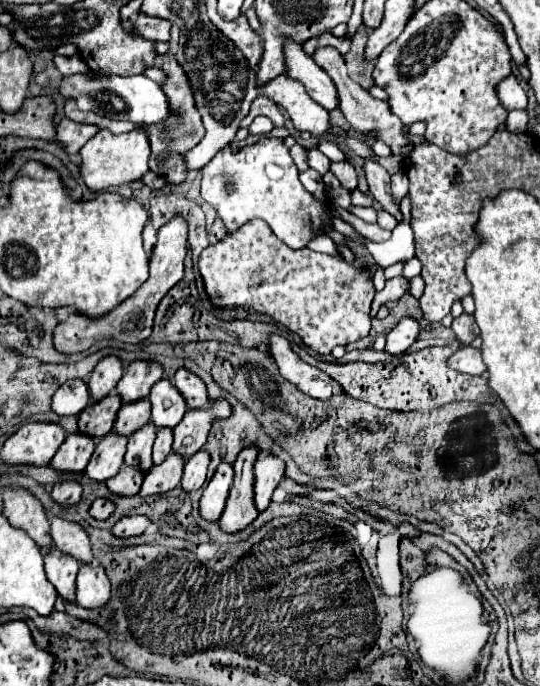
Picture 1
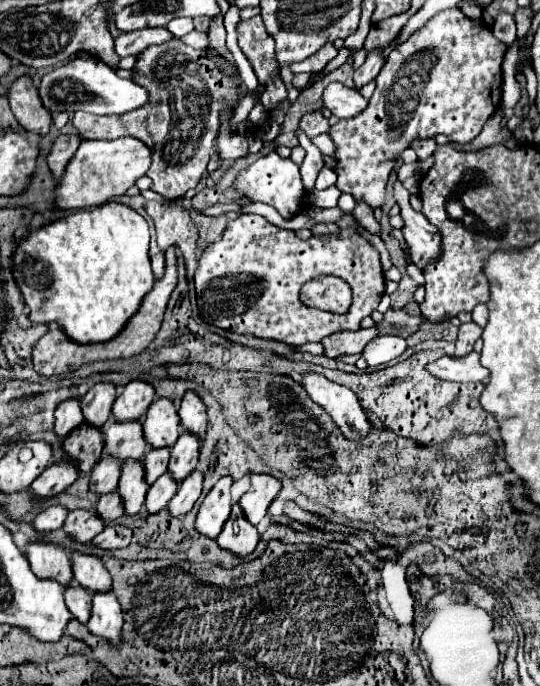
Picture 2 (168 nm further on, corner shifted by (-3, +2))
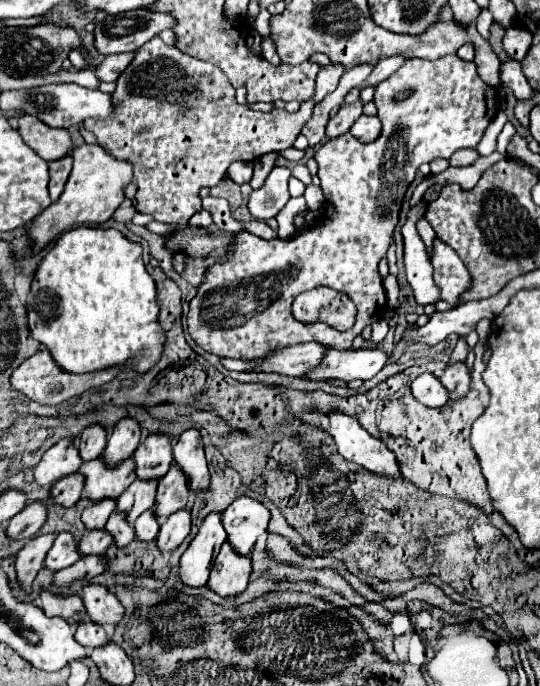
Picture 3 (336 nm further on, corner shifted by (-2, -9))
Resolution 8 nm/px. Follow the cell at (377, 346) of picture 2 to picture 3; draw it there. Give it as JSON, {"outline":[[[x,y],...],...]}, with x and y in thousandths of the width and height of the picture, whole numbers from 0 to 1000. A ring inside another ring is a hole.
{"outline":[[[609,510],[583,536],[572,536],[561,551],[613,557],[613,554],[683,554],[717,531],[717,516],[694,510]]]}

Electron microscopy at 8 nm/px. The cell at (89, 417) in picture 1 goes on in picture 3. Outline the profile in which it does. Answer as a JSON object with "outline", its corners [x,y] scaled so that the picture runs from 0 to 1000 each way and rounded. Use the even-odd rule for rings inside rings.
{"outline":[[[131,691],[131,694],[120,694],[117,700],[109,700],[106,706],[94,708],[91,726],[106,738],[131,741],[150,726],[150,714],[154,714],[154,694],[150,691]]]}

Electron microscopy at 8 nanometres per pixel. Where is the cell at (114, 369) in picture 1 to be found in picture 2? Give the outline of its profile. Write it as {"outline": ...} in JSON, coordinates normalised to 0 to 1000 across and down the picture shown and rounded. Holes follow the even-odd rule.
{"outline":[[[178,558],[152,582],[152,602],[159,617],[189,622],[204,605],[211,582],[215,582],[211,558]]]}

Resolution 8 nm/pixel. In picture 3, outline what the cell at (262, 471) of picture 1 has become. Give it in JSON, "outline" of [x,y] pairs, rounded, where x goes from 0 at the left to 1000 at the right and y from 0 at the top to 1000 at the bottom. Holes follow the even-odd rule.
{"outline":[[[457,723],[439,726],[413,749],[409,749],[409,764],[420,776],[420,790],[435,805],[446,810],[457,810],[480,778],[494,776],[494,761],[498,761],[498,743]]]}

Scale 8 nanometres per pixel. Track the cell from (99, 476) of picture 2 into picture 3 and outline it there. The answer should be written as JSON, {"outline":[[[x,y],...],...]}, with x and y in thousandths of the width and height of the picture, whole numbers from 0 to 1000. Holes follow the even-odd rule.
{"outline":[[[187,729],[187,732],[157,741],[150,758],[161,773],[191,773],[198,764],[198,755],[209,746],[213,746],[213,729]]]}

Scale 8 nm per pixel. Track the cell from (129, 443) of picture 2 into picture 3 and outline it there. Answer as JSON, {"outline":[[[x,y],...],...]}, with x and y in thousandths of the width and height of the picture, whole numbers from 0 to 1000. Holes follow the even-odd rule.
{"outline":[[[191,668],[154,673],[154,682],[146,682],[146,691],[154,691],[157,697],[154,723],[169,732],[183,732],[194,726],[220,726],[228,714],[235,714],[239,706],[254,700],[246,668],[224,673],[209,685],[191,676]]]}

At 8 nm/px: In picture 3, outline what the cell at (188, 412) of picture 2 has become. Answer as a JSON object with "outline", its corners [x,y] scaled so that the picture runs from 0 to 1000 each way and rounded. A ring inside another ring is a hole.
{"outline":[[[346,627],[331,636],[320,653],[320,673],[335,688],[343,688],[350,714],[357,720],[387,711],[387,682],[376,659],[376,644],[365,627]]]}

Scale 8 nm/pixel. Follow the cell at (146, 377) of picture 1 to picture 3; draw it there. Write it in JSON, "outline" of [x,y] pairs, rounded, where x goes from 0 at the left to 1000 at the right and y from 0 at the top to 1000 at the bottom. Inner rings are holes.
{"outline":[[[243,609],[224,612],[213,621],[213,627],[198,644],[198,653],[191,659],[191,673],[198,676],[198,682],[213,682],[228,671],[243,668],[250,653],[257,650],[257,638],[261,638],[261,624],[257,624],[254,612],[243,612]]]}

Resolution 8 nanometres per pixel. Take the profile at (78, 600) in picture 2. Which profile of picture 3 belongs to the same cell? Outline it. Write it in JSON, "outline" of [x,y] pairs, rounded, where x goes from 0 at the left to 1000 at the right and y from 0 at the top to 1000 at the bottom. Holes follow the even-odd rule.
{"outline":[[[154,907],[154,910],[143,910],[143,918],[139,918],[139,933],[146,939],[154,939],[157,945],[183,945],[191,939],[198,939],[198,924],[191,918],[191,913],[176,910],[176,907]]]}

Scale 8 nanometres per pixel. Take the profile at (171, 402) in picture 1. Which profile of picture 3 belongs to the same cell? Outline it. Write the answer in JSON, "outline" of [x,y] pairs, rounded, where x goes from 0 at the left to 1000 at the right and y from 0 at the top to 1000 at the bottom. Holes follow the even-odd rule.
{"outline":[[[306,633],[272,636],[246,662],[250,691],[257,700],[294,700],[320,676],[317,638]]]}

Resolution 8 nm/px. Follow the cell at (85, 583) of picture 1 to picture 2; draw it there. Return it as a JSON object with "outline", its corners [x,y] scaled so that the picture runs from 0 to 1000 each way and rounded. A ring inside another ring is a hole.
{"outline":[[[170,864],[170,899],[163,902],[163,917],[174,926],[185,926],[211,940],[222,934],[226,917],[226,891],[215,867],[204,864]]]}

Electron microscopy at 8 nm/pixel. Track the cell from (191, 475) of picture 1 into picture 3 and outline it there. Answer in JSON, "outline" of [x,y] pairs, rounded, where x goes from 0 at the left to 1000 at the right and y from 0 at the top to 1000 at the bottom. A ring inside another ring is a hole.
{"outline":[[[331,743],[331,746],[309,752],[298,761],[298,773],[291,781],[294,805],[309,808],[309,805],[328,802],[335,796],[335,790],[346,784],[350,770],[354,770],[354,749],[346,743]]]}

